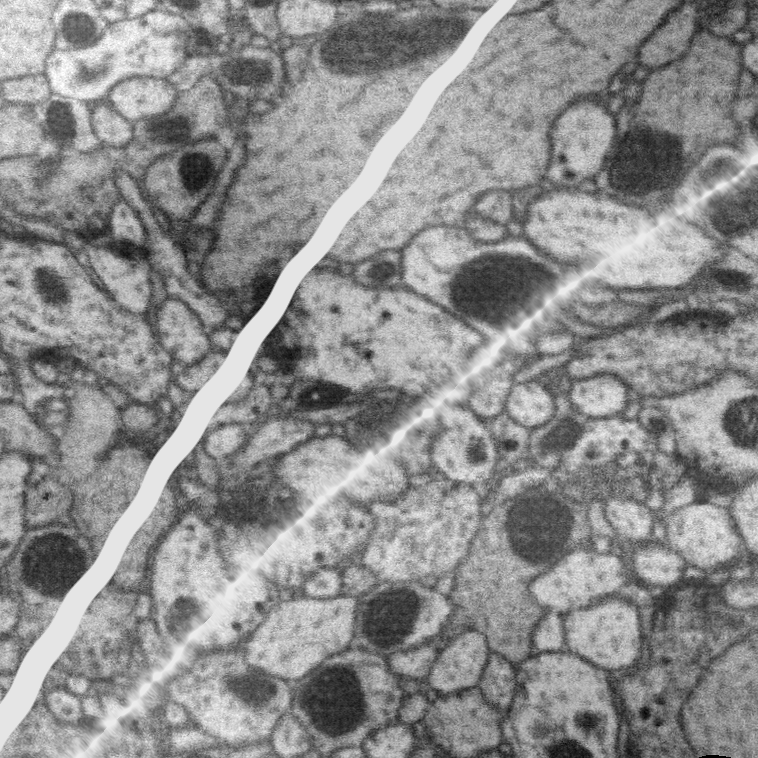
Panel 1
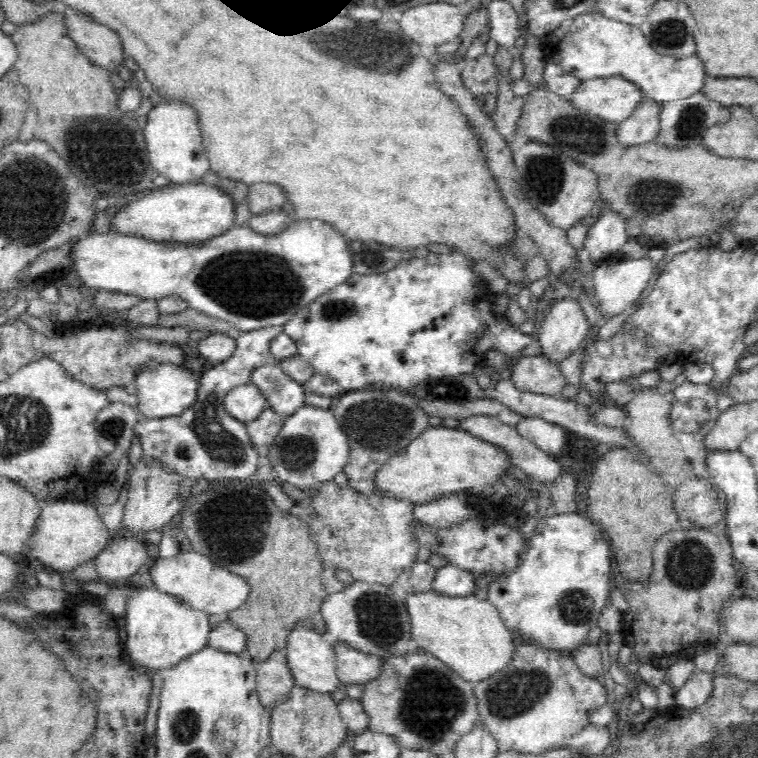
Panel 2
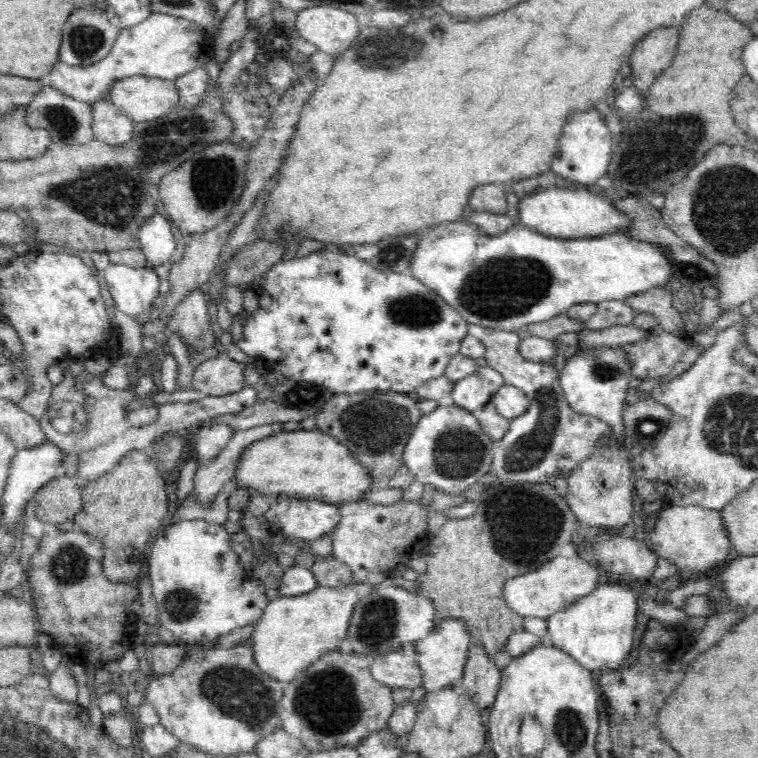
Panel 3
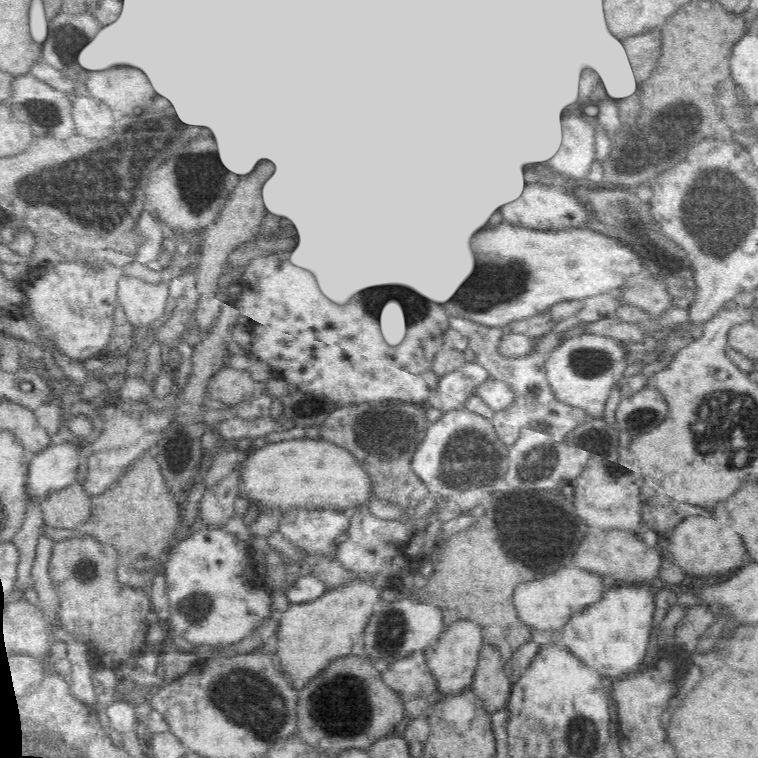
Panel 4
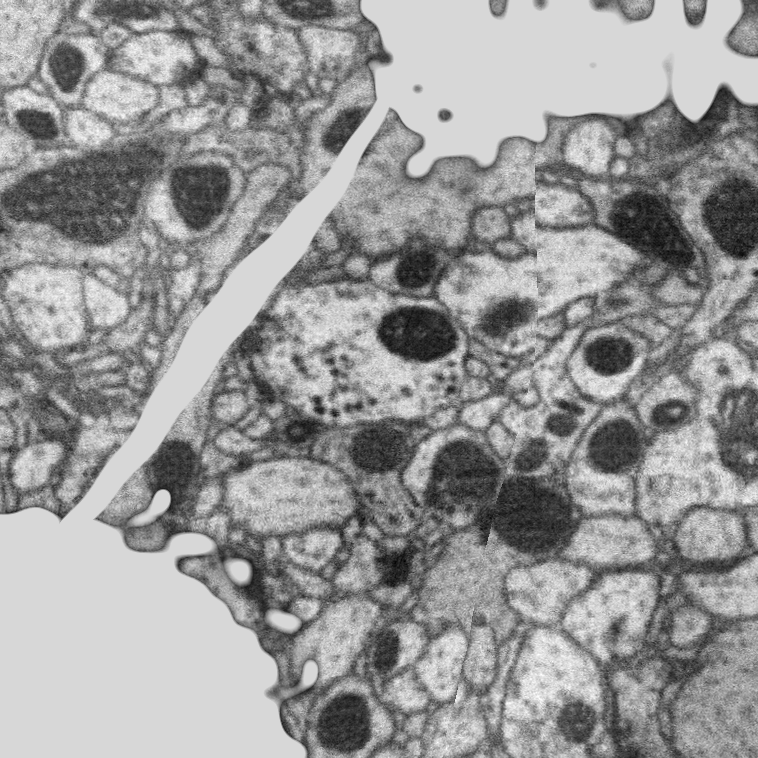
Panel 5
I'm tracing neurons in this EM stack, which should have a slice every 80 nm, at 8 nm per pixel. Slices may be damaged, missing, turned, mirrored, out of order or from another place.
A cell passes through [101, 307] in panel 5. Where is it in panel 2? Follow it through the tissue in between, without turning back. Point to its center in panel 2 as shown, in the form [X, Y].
[618, 284]

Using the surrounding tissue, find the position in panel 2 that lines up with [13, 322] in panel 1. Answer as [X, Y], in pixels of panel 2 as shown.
[726, 326]

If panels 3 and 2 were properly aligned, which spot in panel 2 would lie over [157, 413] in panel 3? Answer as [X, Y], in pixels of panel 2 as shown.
[600, 413]

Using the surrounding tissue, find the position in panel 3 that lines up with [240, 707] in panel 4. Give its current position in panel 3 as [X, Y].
[226, 701]

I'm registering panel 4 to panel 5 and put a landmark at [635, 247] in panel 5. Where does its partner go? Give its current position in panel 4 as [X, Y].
[617, 254]

